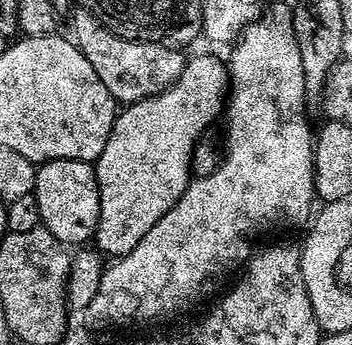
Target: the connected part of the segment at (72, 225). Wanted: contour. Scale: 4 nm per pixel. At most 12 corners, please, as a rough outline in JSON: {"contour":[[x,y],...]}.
{"contour":[[89,160],[35,169],[39,223],[64,246],[94,237],[101,214]]}

